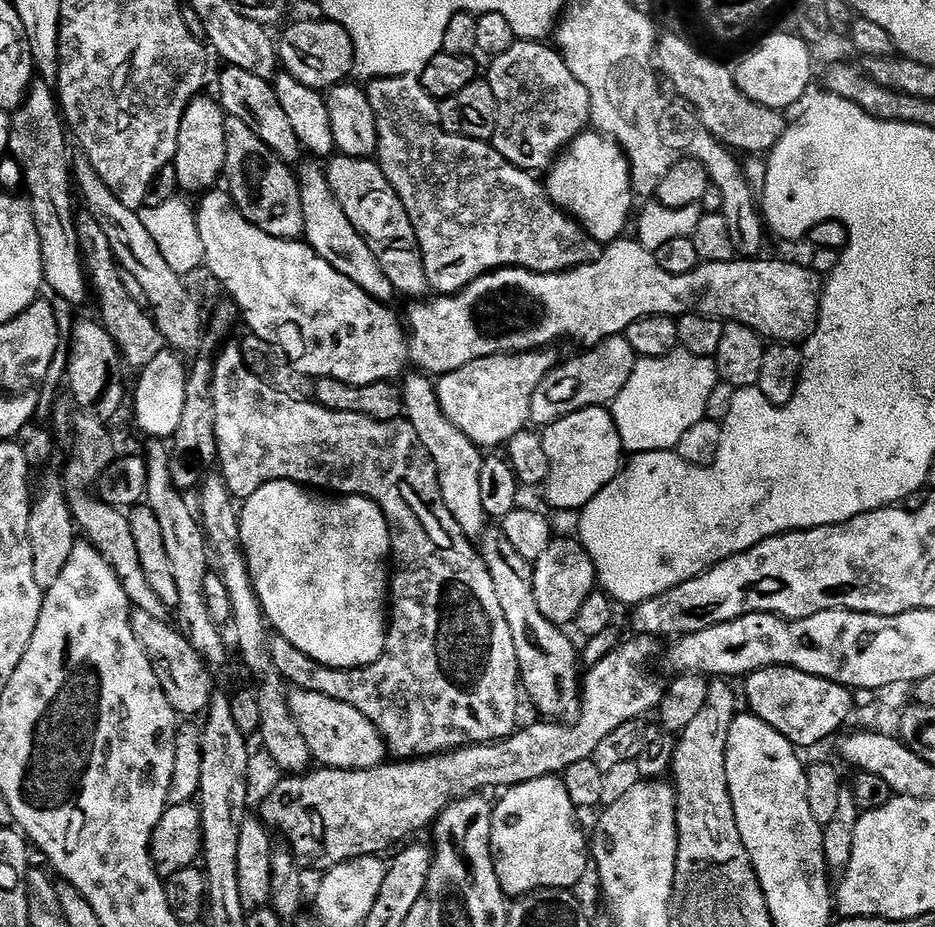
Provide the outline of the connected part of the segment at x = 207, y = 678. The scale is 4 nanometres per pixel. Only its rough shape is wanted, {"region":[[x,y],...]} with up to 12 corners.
{"region":[[168,620],[132,629],[181,717],[207,713],[213,673]]}

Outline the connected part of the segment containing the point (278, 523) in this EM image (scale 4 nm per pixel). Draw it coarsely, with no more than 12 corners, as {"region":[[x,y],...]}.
{"region":[[251,489],[240,546],[275,635],[384,655],[392,535],[365,496]]}

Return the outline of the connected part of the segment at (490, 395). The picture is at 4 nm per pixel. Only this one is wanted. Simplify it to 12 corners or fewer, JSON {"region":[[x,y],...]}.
{"region":[[537,350],[445,372],[446,418],[477,448],[529,427],[534,392],[558,364]]}

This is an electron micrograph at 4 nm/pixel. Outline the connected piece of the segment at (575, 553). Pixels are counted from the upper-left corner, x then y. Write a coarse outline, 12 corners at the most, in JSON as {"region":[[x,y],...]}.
{"region":[[553,539],[534,562],[538,610],[568,626],[597,587],[579,539]]}

